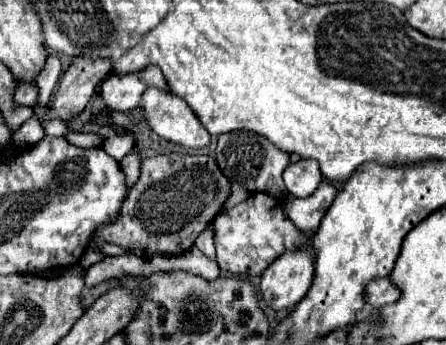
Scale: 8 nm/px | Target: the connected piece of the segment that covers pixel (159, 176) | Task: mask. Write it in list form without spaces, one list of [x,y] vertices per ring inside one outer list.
[[[182,152],[152,156],[142,162],[140,178],[130,188],[128,198],[132,198],[132,214],[126,212],[116,222],[100,226],[94,238],[118,244],[130,254],[144,256],[146,260],[154,254],[180,256],[194,246],[196,236],[214,220],[228,194],[230,184],[214,158]]]

